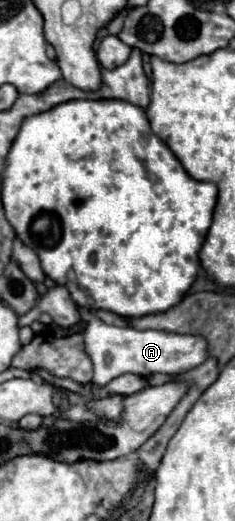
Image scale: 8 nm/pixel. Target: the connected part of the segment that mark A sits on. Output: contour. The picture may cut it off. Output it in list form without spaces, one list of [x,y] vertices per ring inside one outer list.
[[[79,307],[79,313],[81,313],[81,323],[85,325],[81,331],[85,353],[89,355],[95,371],[91,385],[95,387],[103,387],[105,383],[109,383],[111,379],[123,373],[135,373],[143,377],[149,377],[153,373],[183,373],[201,365],[207,359],[207,341],[203,337],[177,335],[177,333],[155,331],[155,329],[137,331],[131,327],[107,325],[85,307]]]

